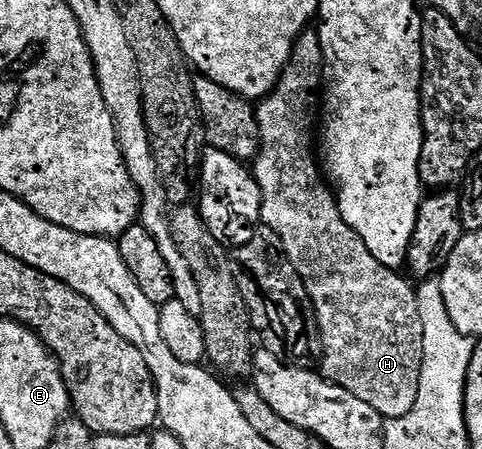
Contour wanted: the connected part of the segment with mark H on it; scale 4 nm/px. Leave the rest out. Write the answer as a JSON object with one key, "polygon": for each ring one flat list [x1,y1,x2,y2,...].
{"polygon":[[306,28,297,38,293,54,281,70,276,87,256,102,261,146,251,162,251,172,261,192,261,220,264,228,279,235,286,255,307,287,307,295,317,316,321,376,351,391,355,399,363,399,363,403,375,407,381,418,402,417,415,407,423,367,423,323,419,323,417,291,401,278,398,270,383,267,383,263,367,251,367,243,363,243,363,239,359,239,356,231,343,219,336,196,319,168,313,108,319,105,324,69,325,56,316,28]]}

